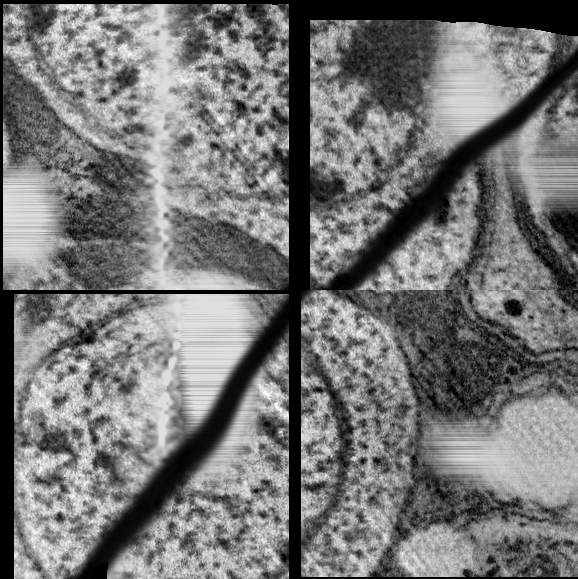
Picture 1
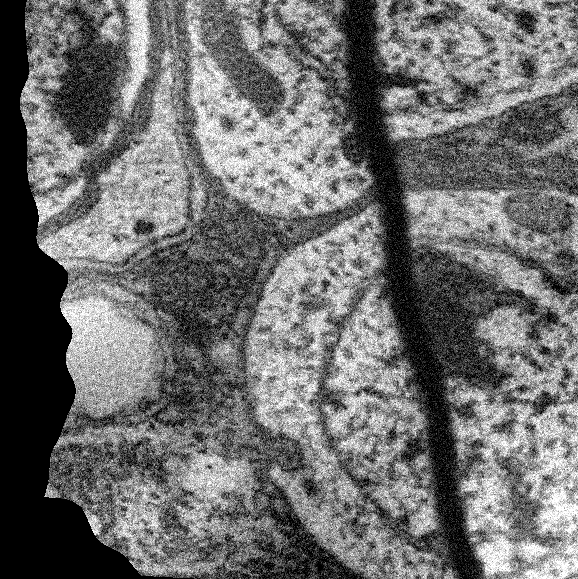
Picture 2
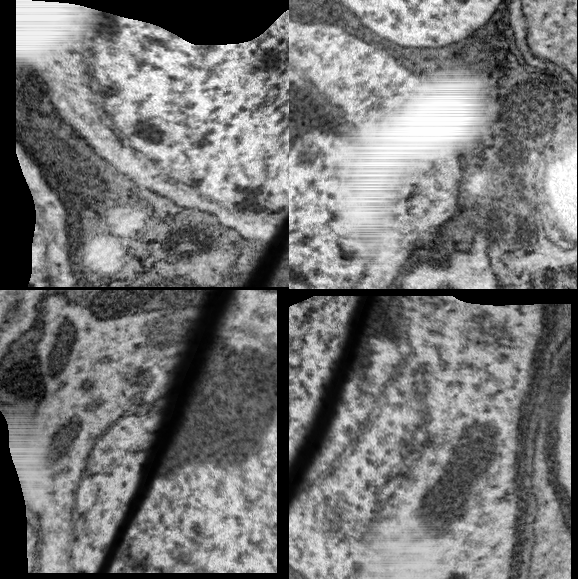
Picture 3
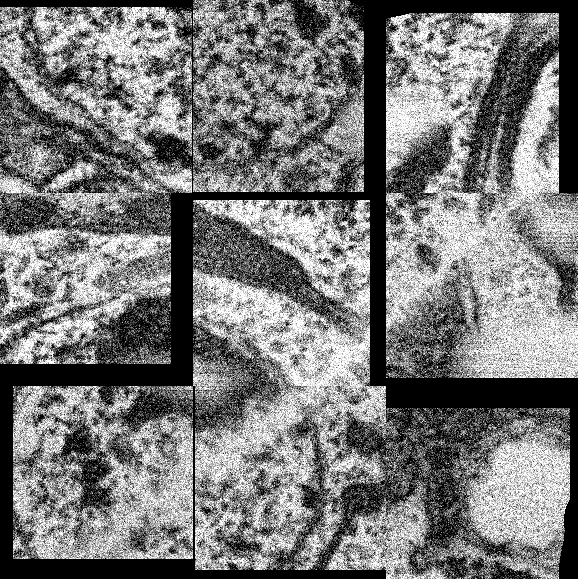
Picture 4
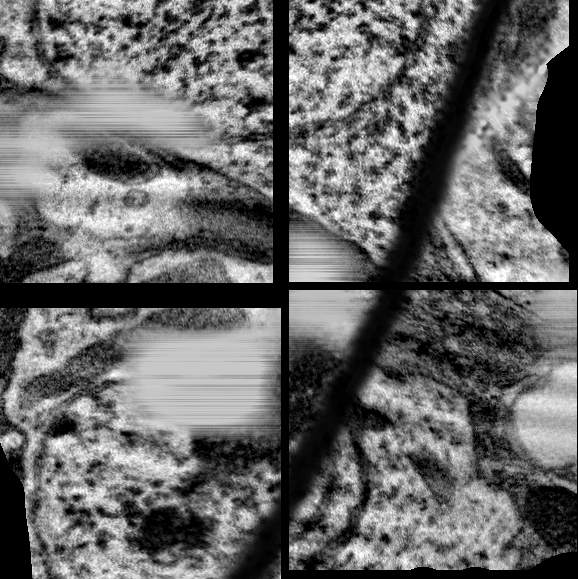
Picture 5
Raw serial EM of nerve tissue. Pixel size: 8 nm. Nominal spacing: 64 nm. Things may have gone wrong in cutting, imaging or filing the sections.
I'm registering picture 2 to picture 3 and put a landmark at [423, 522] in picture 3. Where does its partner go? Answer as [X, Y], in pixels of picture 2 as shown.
[281, 102]

